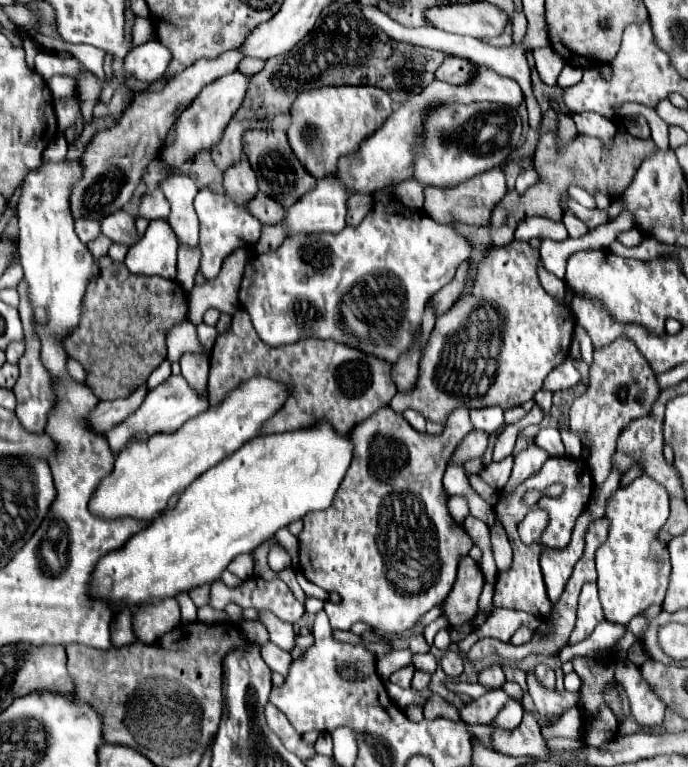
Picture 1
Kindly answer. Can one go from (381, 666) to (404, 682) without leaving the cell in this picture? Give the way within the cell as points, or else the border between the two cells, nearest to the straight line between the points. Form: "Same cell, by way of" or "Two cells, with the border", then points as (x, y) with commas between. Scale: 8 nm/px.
Two cells, with the border (389, 682), (389, 678), (396, 671), (399, 671), (400, 669), (403, 669), (404, 667), (407, 667), (409, 664), (411, 664)

